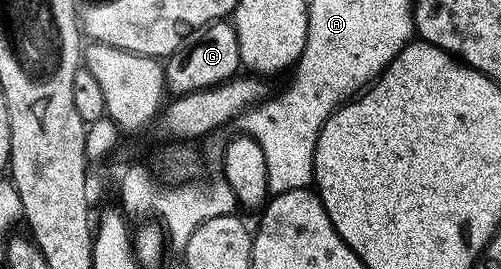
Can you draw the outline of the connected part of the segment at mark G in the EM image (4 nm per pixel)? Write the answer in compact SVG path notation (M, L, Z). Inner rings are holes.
M227 19L217 21L192 33L172 57L166 58L165 85L170 92L172 89L175 95L216 89L217 86L232 80L240 72L242 63L241 47L234 24Z

